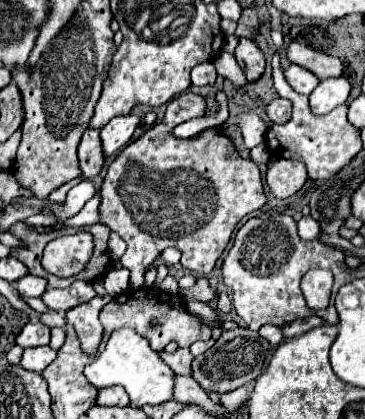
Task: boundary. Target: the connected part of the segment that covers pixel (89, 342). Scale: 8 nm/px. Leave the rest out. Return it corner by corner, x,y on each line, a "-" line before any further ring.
95,297
87,303
81,303
73,309
69,309
65,315
67,323
73,325
77,337
79,337
79,343
83,345
83,353
87,353
89,357
95,357
97,349
101,345
103,329
99,323
99,311
109,301
111,301
111,297

